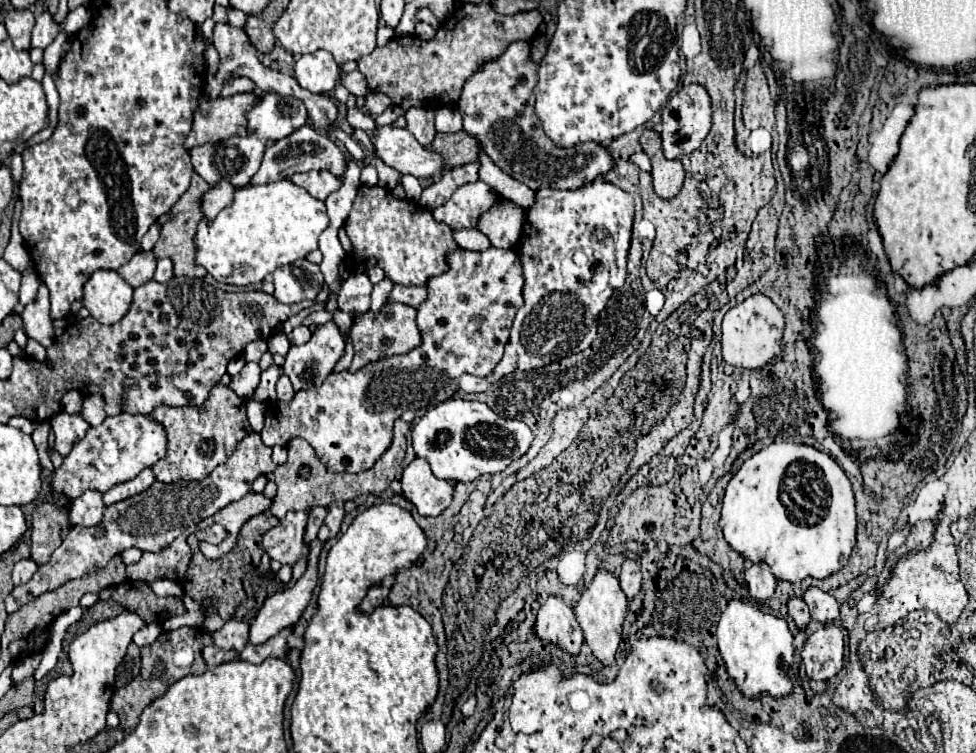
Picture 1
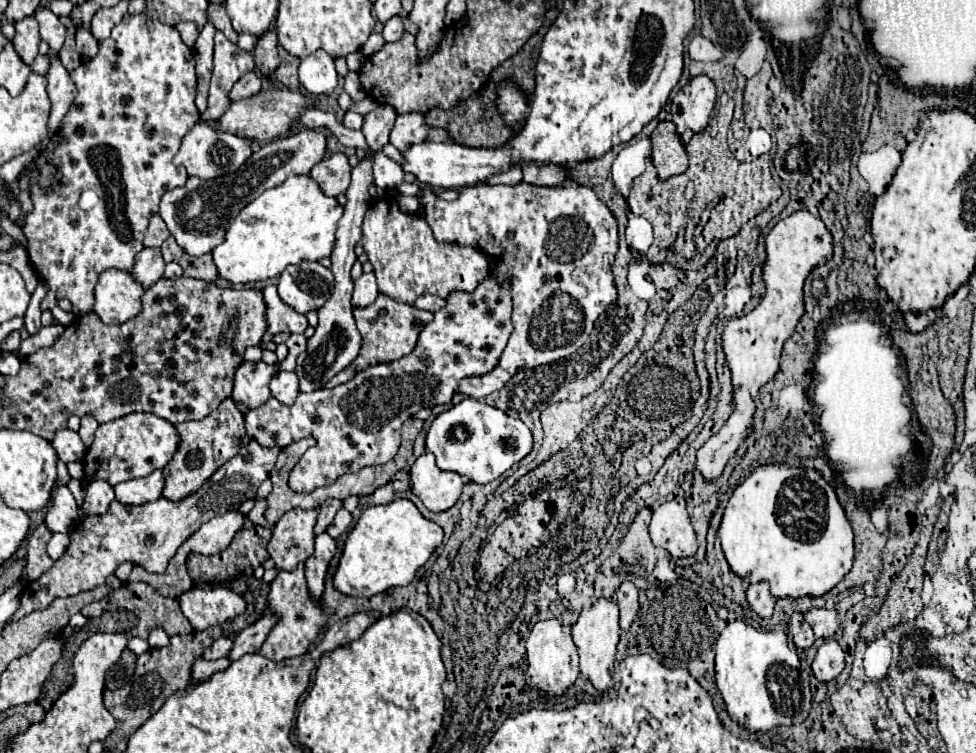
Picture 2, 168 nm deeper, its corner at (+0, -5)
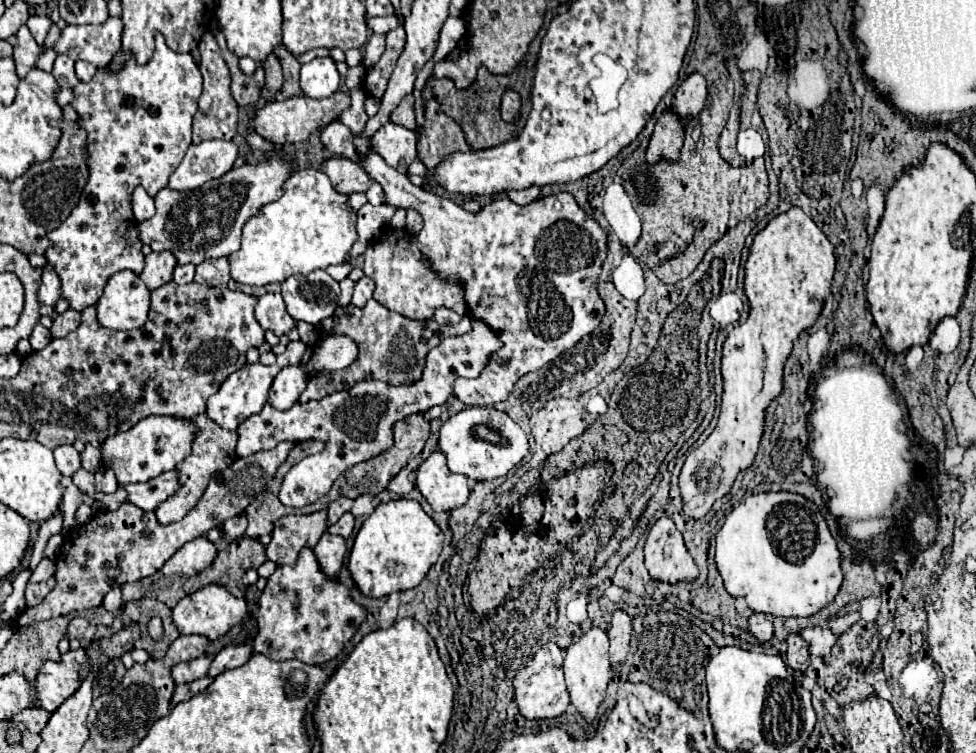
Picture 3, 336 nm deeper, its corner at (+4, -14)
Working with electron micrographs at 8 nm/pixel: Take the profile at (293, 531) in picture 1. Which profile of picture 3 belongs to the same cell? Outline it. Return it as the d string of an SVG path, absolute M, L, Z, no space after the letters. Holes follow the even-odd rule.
M319 510L307 516L285 516L277 520L273 538L267 546L267 558L271 562L293 566L301 548L315 548L321 534L329 528L327 510Z

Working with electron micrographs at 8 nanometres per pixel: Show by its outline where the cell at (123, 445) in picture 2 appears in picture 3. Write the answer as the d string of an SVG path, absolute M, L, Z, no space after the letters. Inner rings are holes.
M147 416L127 432L115 434L103 442L103 466L115 472L121 486L131 482L147 482L167 470L173 470L181 460L185 460L191 454L195 434L197 424L193 424L193 420L181 420L179 416Z

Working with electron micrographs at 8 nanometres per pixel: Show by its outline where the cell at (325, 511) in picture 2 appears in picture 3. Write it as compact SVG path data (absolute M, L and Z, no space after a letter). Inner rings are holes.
M341 496L341 500L335 500L329 504L327 512L329 512L329 524L335 524L345 512L347 512L347 500L343 500L345 496Z

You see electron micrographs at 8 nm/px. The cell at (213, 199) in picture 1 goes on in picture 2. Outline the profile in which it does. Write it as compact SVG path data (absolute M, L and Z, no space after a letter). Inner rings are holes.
M303 129L299 133L275 139L253 153L253 157L249 157L245 165L235 173L215 179L189 177L185 187L165 191L165 195L161 197L159 215L167 223L167 229L177 239L177 243L189 255L201 257L223 241L223 231L229 227L237 211L241 211L247 203L257 199L263 191L281 185L285 177L307 175L313 165L317 165L325 157L325 143L325 135L315 129Z

